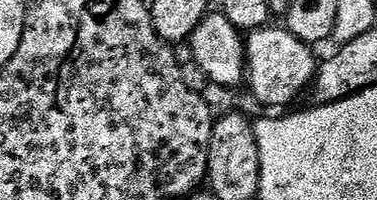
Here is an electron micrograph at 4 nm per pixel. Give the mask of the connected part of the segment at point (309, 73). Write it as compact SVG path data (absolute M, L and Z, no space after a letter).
M264 27L254 30L246 38L245 48L247 50L247 71L245 74L246 88L251 88L251 93L263 105L272 105L272 110L279 111L282 105L295 101L304 96L311 88L311 82L315 79L317 68L317 57L314 57L312 46L305 44L301 39L294 37L285 27Z

